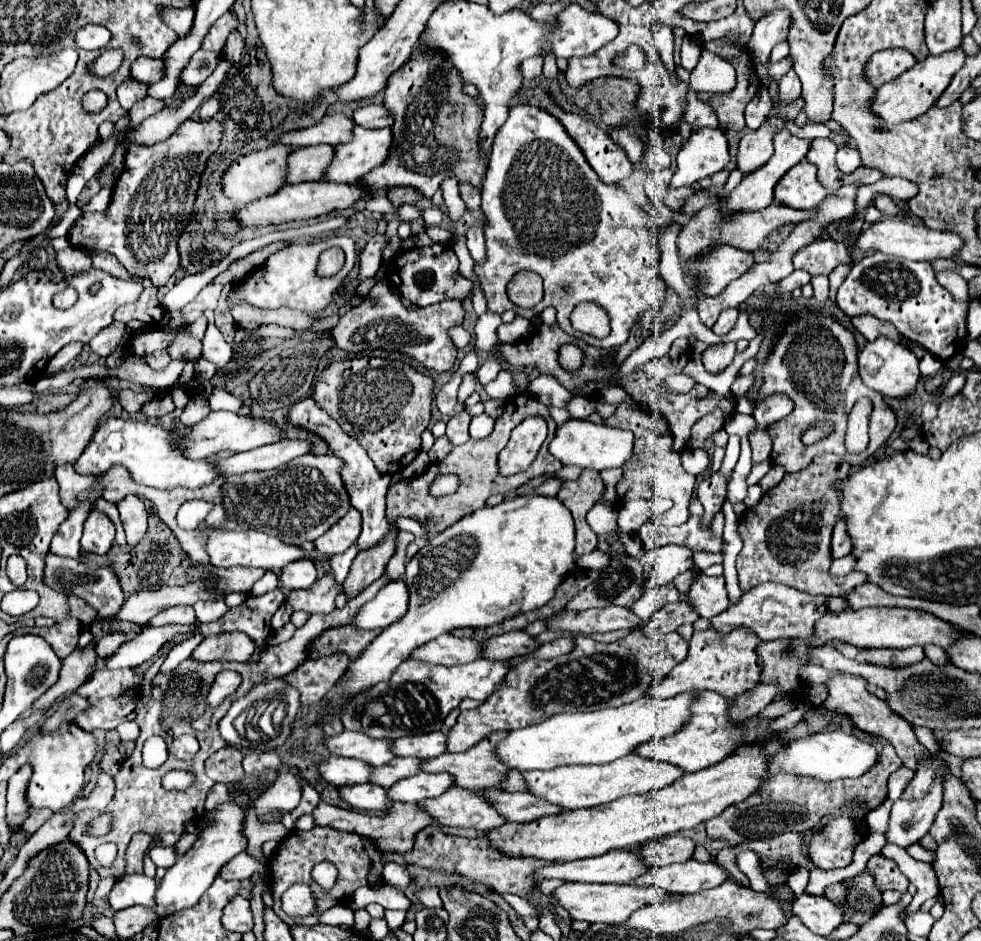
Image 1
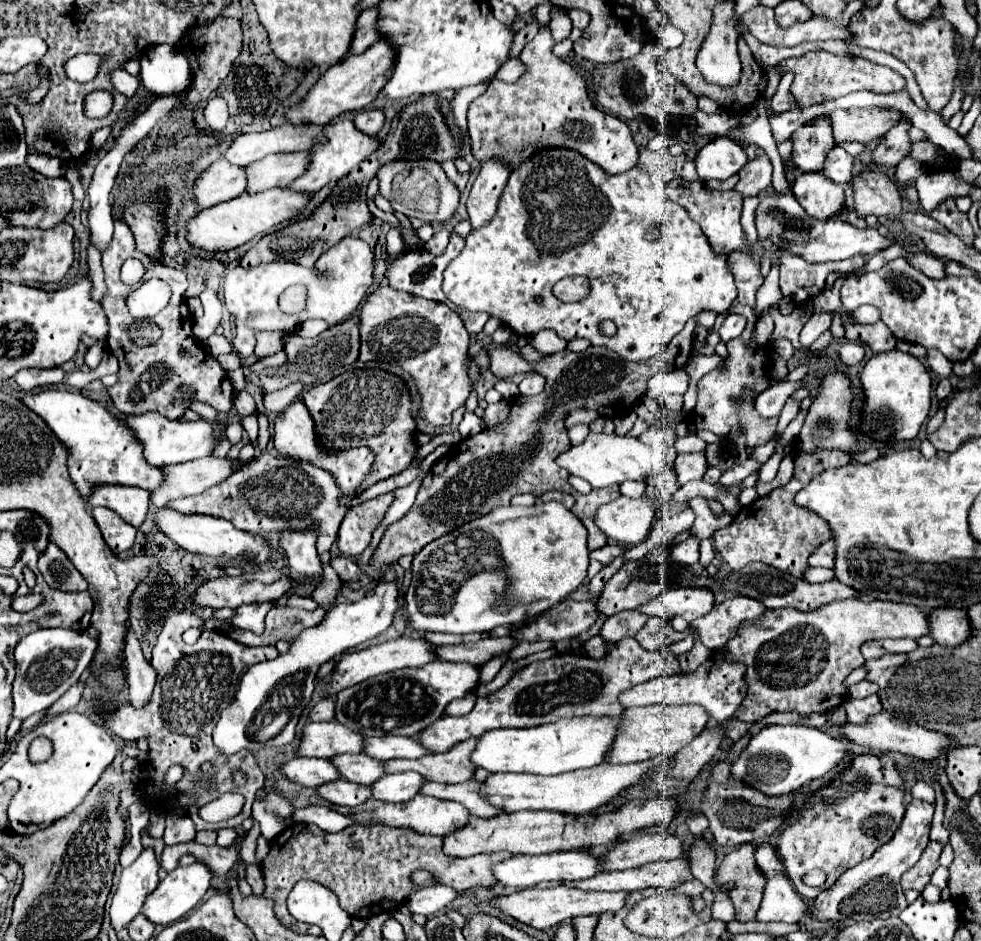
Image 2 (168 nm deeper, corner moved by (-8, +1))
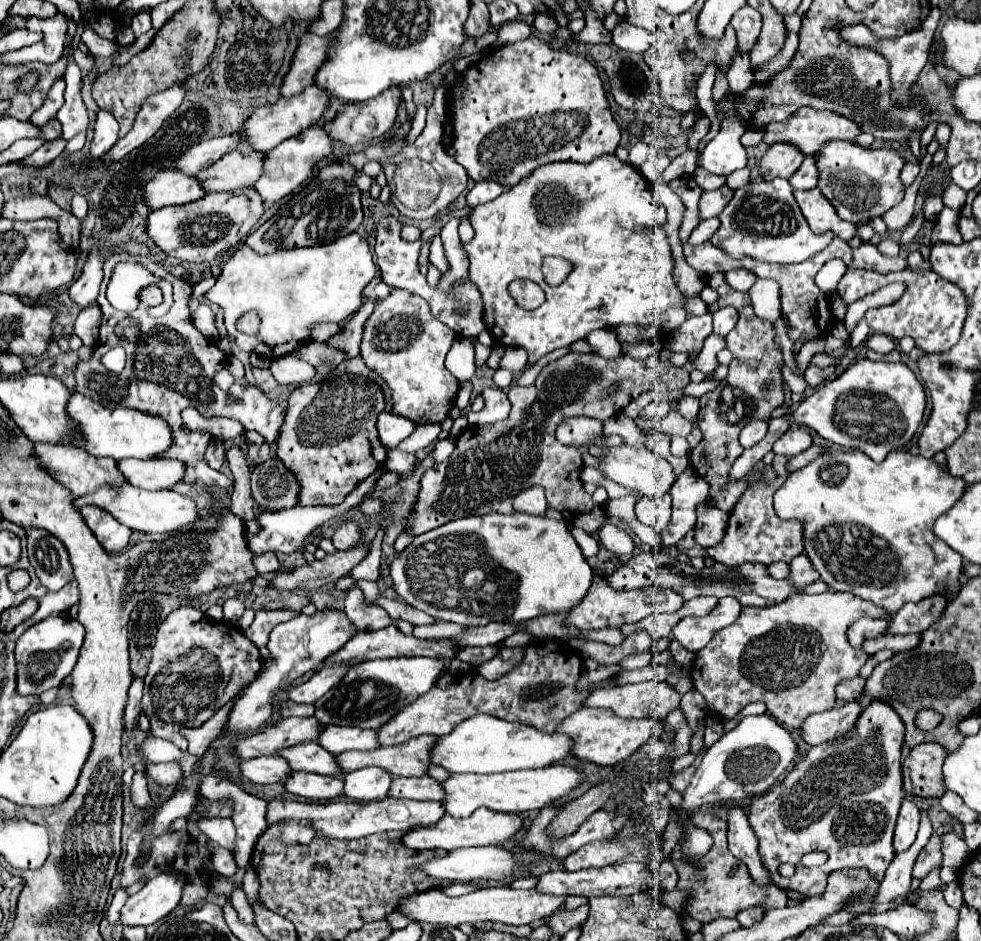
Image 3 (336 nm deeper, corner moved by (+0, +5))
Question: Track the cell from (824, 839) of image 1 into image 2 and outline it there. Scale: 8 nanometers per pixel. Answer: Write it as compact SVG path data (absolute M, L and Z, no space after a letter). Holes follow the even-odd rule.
M857 754L851 758L851 766L845 768L845 772L807 796L809 798L803 798L803 804L797 806L799 816L791 818L791 822L779 832L777 848L795 890L803 898L813 900L845 872L847 864L867 860L877 848L893 838L905 814L903 768L889 754ZM813 868L827 874L821 888L809 888L801 882L801 876Z

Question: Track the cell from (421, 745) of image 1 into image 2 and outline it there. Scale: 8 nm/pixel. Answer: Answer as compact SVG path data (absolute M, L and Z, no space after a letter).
M381 736L381 738L367 738L363 754L373 756L375 760L393 760L393 758L419 758L425 756L425 750L417 740L407 736Z

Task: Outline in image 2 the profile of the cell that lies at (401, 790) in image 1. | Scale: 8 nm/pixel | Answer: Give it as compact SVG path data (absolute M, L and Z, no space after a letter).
M417 772L387 774L371 786L371 794L375 800L381 802L407 802L419 792L423 782L425 778L417 776Z

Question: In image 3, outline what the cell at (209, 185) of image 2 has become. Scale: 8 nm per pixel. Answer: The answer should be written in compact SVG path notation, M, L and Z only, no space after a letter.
M181 170L159 172L153 180L145 184L145 202L149 208L159 210L163 206L181 206L203 198L207 192L197 176L185 174Z

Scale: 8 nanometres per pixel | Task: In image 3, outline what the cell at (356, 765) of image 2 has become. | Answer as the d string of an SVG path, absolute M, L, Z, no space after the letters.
M309 742L309 744L297 744L293 748L285 748L285 752L279 752L279 756L287 758L291 766L299 766L297 770L303 772L311 772L315 770L337 770L333 772L319 772L325 776L341 776L341 766L337 764L335 756L331 752L327 752L325 748L321 748L319 742Z

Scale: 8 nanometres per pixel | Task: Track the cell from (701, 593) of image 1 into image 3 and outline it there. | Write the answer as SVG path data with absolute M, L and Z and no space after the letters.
M597 574L591 590L583 598L583 602L573 610L573 614L567 618L567 624L585 628L585 630L597 630L603 626L623 626L631 622L639 622L653 614L671 614L677 612L685 604L685 598L681 598L673 590L661 590L661 588L637 588L629 592L617 592L609 588L605 576Z

